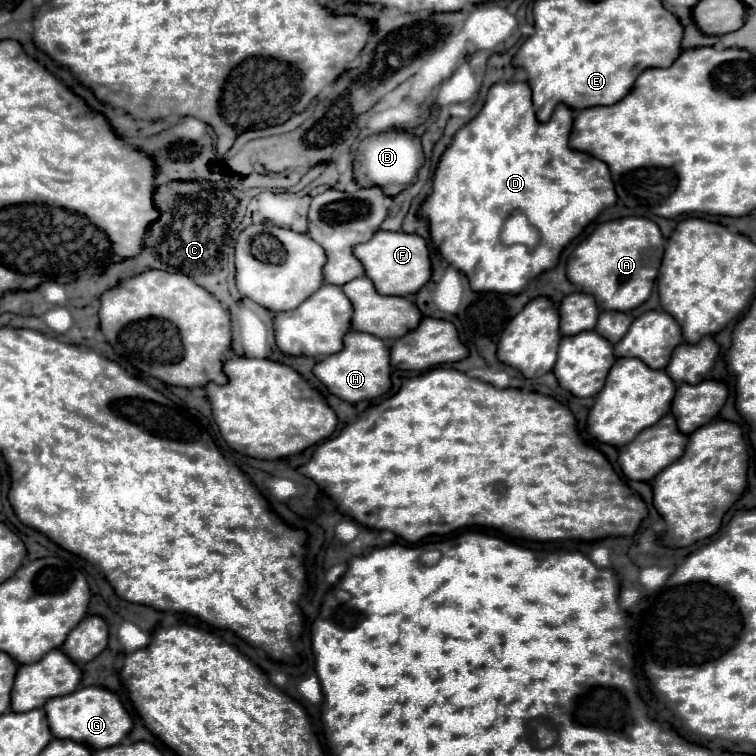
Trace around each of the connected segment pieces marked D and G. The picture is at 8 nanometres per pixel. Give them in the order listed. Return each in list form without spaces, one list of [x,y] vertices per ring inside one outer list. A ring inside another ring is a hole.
[[[526,82],[494,84],[480,114],[458,130],[452,144],[442,154],[434,174],[432,194],[422,204],[420,214],[426,216],[430,224],[432,242],[442,242],[438,246],[442,258],[468,276],[472,290],[518,294],[528,280],[554,268],[560,252],[580,236],[602,210],[618,202],[608,164],[568,146],[572,122],[574,118],[568,106],[554,110],[554,116],[548,122],[538,122],[532,104],[532,90]],[[516,210],[522,210],[528,222],[538,230],[538,244],[534,250],[524,244],[506,246],[500,240],[504,220]]]
[[[86,686],[72,694],[52,698],[44,704],[44,710],[46,710],[46,718],[54,738],[70,738],[74,742],[90,746],[92,750],[120,744],[122,738],[128,736],[134,726],[122,700],[114,692],[102,686]]]

